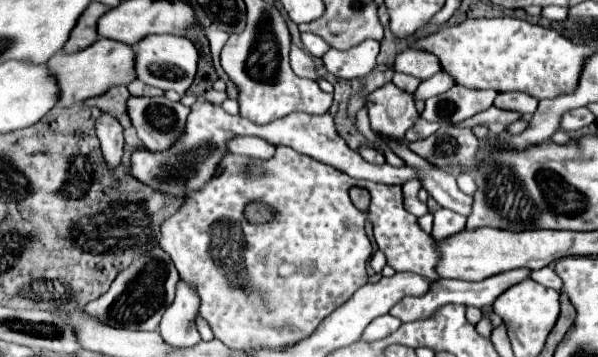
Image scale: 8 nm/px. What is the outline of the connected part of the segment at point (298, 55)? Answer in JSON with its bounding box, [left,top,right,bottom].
[291,47,319,81]

